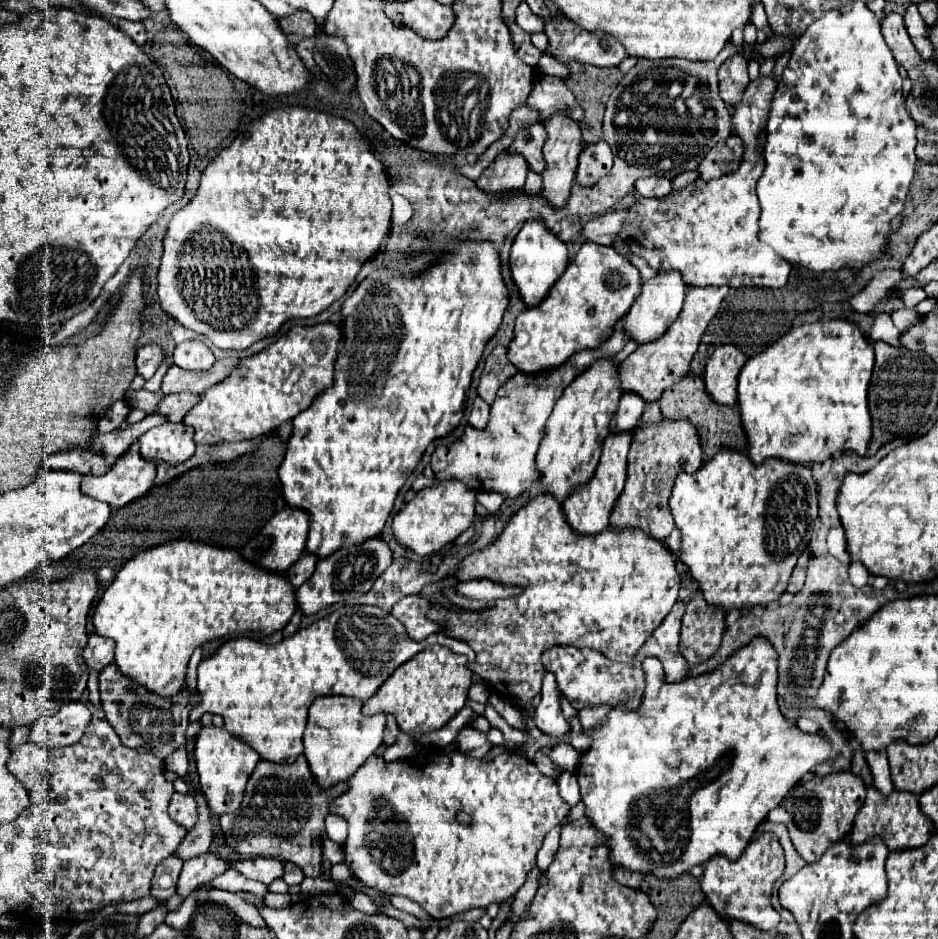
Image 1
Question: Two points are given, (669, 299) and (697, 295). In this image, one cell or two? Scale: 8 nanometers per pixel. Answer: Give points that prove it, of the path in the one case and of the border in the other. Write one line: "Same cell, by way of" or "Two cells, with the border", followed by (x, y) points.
Two cells, with the border (638, 344), (655, 341), (657, 338), (660, 338), (660, 335), (664, 334), (664, 331), (667, 331), (667, 328), (673, 324), (682, 310), (688, 287)

